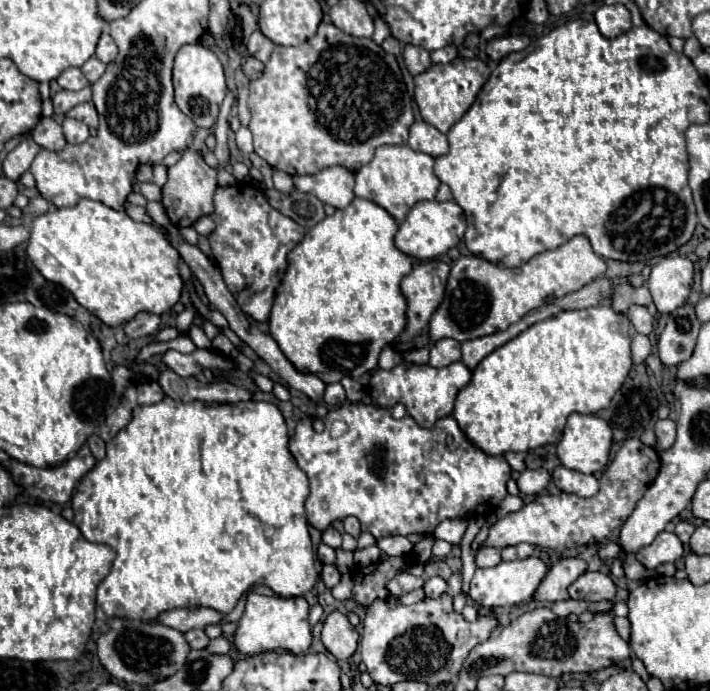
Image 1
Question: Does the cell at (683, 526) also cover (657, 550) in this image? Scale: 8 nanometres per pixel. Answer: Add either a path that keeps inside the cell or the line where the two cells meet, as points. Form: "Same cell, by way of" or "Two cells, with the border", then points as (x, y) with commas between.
Two cells, with the border (671, 530), (678, 536), (678, 539), (680, 539), (680, 541), (683, 543), (683, 546), (686, 547)

